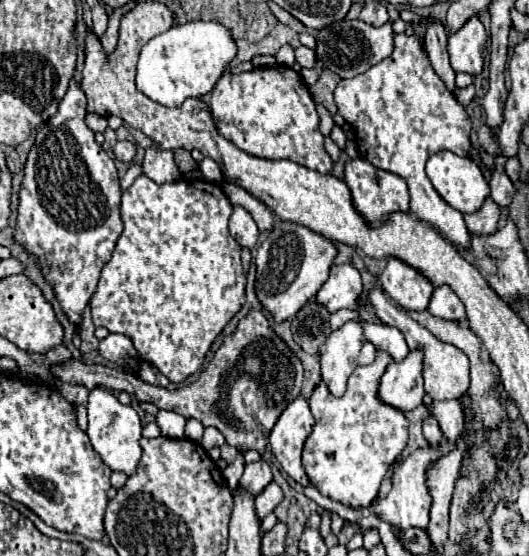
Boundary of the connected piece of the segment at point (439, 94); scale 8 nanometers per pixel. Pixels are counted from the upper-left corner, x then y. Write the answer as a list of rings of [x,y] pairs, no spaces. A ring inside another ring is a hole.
[[[425,16],[421,22],[409,22],[413,34],[395,34],[395,50],[389,58],[351,80],[341,80],[337,84],[335,104],[355,132],[359,156],[381,170],[401,176],[409,186],[411,212],[419,220],[437,228],[453,244],[467,248],[471,238],[463,214],[441,200],[425,174],[425,162],[435,152],[449,150],[457,156],[469,158],[471,148],[471,120],[455,94],[441,84],[441,78],[433,72],[423,50],[425,30],[433,22],[433,16]]]

